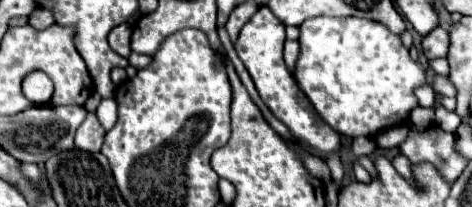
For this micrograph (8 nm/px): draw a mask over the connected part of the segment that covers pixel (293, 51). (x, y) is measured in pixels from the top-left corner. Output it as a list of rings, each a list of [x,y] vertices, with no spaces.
[[[293,40],[285,42],[285,64],[287,68],[295,68],[295,62],[299,58],[299,44]]]

